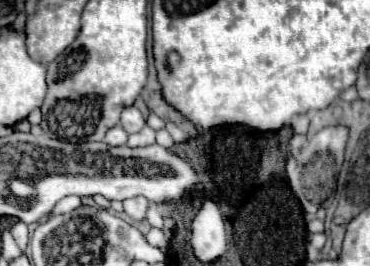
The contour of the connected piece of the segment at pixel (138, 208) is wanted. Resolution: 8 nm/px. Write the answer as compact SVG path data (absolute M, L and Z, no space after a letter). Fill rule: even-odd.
M139 197L126 199L123 201L124 211L128 215L132 215L132 218L136 218L136 220L142 220L142 218L146 218L148 209L145 201L146 200Z

